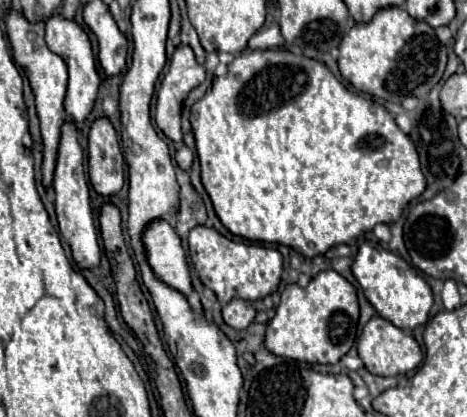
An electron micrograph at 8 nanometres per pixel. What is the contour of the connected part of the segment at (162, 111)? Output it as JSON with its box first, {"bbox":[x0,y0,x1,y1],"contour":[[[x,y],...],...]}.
{"bbox":[155,45,205,141],"contour":[[[179,45],[171,57],[169,73],[161,81],[157,93],[157,113],[155,123],[171,139],[181,141],[181,105],[191,89],[205,81],[205,69],[197,63],[193,49],[189,45]]]}

